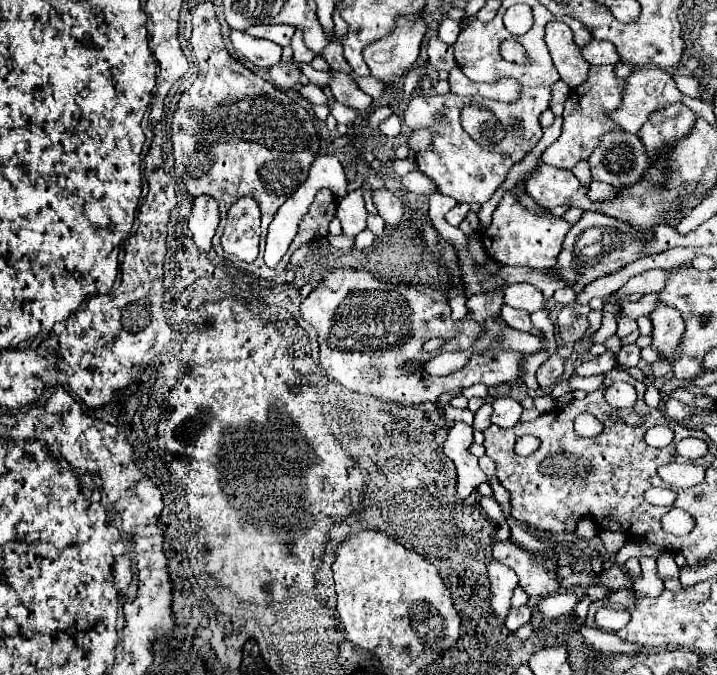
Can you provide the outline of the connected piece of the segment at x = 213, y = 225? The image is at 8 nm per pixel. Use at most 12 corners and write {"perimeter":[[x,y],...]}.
{"perimeter":[[211,195],[193,199],[189,229],[199,249],[209,251],[219,225]]}

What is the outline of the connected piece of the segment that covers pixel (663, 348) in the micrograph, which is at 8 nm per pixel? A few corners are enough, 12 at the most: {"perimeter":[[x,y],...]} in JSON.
{"perimeter":[[663,303],[649,315],[659,359],[679,359],[681,313]]}

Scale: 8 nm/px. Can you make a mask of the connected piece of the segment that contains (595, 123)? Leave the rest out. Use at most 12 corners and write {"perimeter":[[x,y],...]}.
{"perimeter":[[593,65],[567,97],[561,137],[541,161],[573,169],[619,129],[627,79]]}

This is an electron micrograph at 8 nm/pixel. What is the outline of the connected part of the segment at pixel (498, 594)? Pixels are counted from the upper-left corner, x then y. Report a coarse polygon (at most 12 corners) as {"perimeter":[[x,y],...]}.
{"perimeter":[[489,561],[491,609],[503,621],[511,607],[517,575]]}

